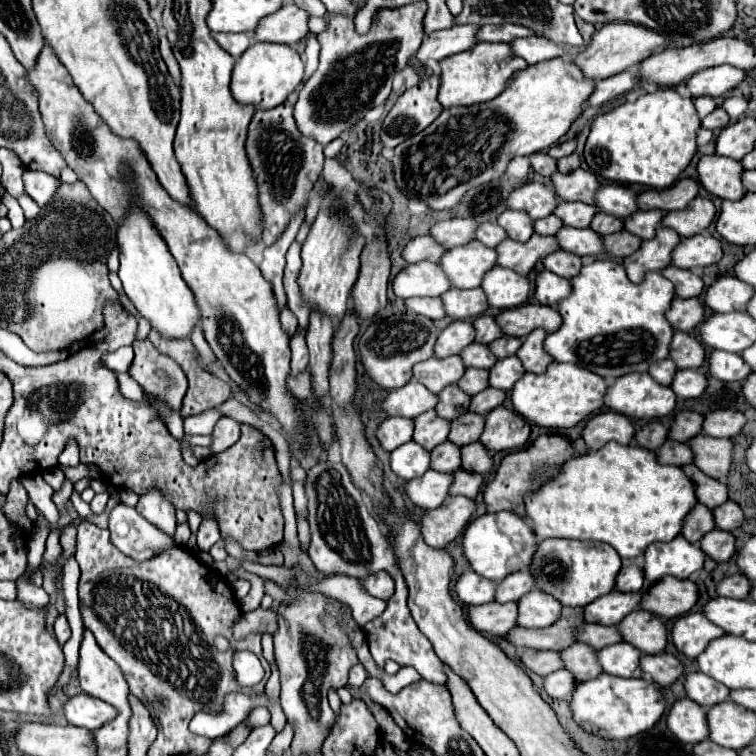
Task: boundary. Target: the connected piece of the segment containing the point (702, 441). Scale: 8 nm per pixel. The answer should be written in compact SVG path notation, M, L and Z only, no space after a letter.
M698 434L690 440L690 448L694 448L694 464L708 476L726 482L730 466L732 466L732 440L710 438L708 434Z

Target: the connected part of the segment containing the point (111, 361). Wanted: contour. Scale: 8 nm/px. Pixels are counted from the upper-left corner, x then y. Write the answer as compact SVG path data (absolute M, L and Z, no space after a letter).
M124 346L124 348L118 348L114 352L106 352L102 356L102 364L110 370L118 370L118 372L126 372L132 364L132 346Z

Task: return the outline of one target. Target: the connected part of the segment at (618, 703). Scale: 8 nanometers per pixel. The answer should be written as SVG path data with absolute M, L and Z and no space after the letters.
M600 674L598 678L580 682L576 686L570 708L574 720L584 730L594 732L606 740L624 740L650 730L666 712L666 698L652 680Z

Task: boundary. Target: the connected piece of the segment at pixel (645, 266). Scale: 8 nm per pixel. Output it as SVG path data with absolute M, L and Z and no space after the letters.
M666 226L656 230L656 238L644 240L640 250L624 258L626 274L632 282L640 284L650 270L664 270L672 264L672 250L682 242L682 238Z

